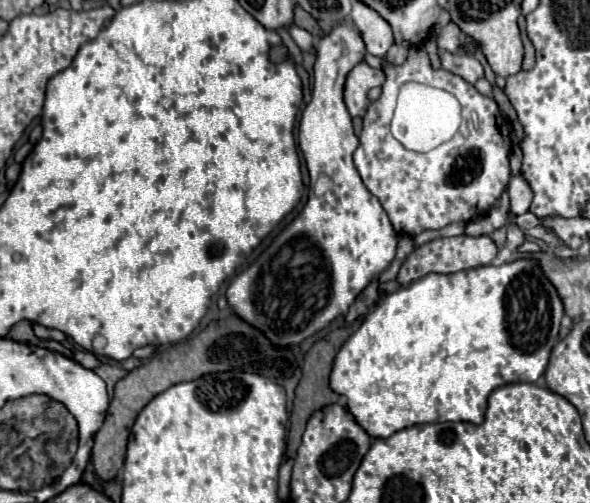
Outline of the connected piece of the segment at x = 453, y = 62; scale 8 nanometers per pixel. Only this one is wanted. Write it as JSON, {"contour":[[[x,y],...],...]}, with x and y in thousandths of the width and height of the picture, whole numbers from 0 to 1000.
{"contour":[[[746,103],[746,123],[749,123],[749,135],[783,151],[786,159],[793,163],[807,163],[814,151],[820,151],[820,139],[814,131],[814,123],[786,103],[773,103],[773,107],[763,107],[763,103]]]}

